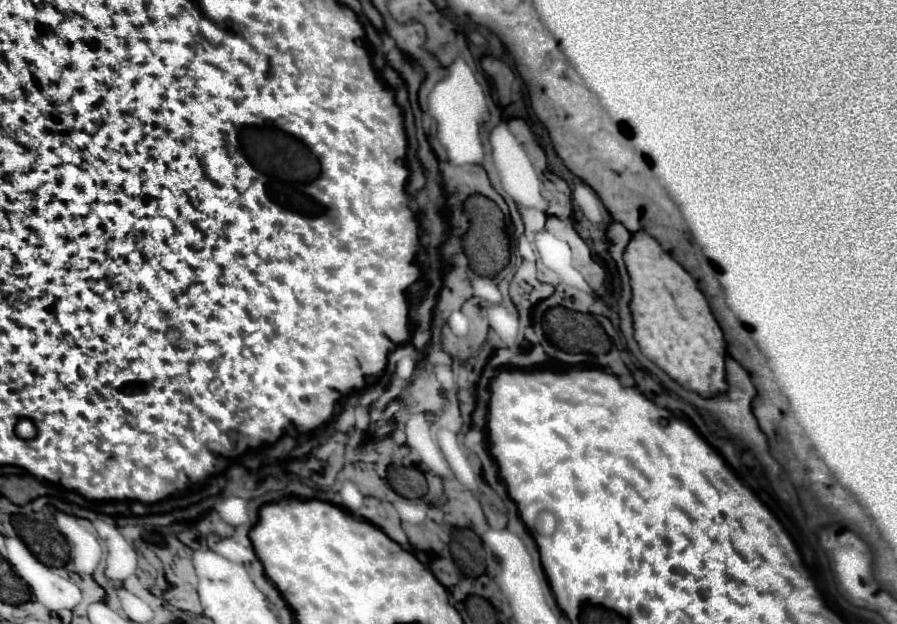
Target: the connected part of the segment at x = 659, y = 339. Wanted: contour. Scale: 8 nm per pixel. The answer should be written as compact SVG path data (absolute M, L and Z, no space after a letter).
M643 228L631 234L629 246L623 252L623 260L629 272L629 284L631 284L631 318L633 318L633 336L641 348L641 352L657 364L663 372L667 372L675 382L679 382L683 388L693 390L701 396L713 396L717 392L727 390L725 382L725 340L719 324L715 322L705 296L697 288L695 280L677 264L659 244L653 236L649 236Z

